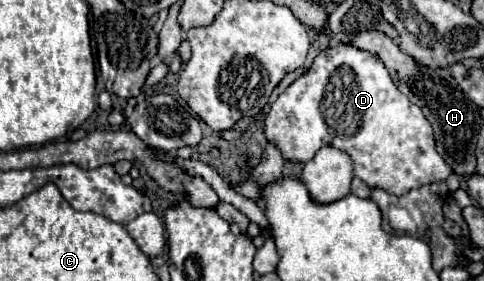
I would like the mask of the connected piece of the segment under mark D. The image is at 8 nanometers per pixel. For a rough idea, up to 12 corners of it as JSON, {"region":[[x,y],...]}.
{"region":[[328,47],[264,135],[292,163],[320,147],[406,195],[452,173],[378,55]]}

